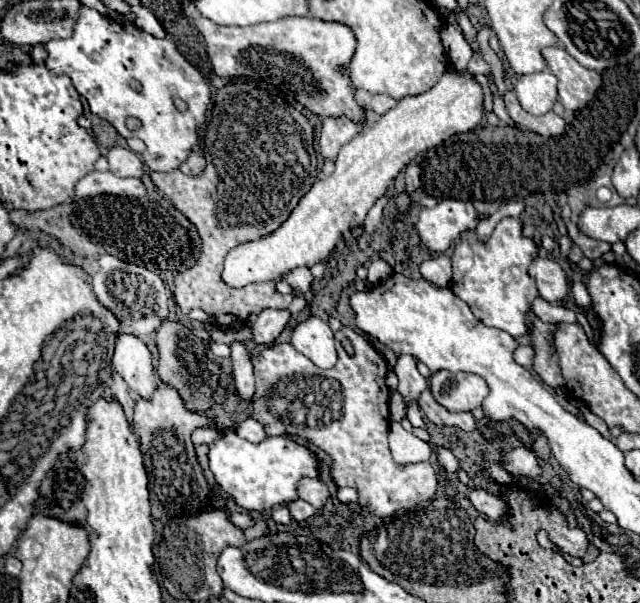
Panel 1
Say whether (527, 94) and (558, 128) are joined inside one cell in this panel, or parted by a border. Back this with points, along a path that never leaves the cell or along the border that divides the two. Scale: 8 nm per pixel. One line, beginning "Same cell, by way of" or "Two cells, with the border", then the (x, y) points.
Two cells, with the border (511, 87), (517, 96), (520, 106), (528, 114), (541, 116), (553, 111)

